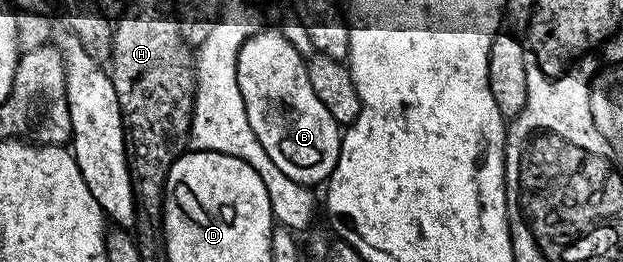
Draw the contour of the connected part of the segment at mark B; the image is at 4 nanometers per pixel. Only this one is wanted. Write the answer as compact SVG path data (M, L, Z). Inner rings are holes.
M283 31L263 32L253 33L239 52L239 86L245 111L249 115L249 127L253 127L253 135L257 135L269 159L273 159L273 163L277 163L277 167L281 167L289 179L302 185L318 186L318 181L319 184L326 182L331 176L339 158L341 126L335 122L333 115L329 115L329 111L325 111L325 103L321 103L313 92L313 83L309 83L307 70L308 58L298 53Z

